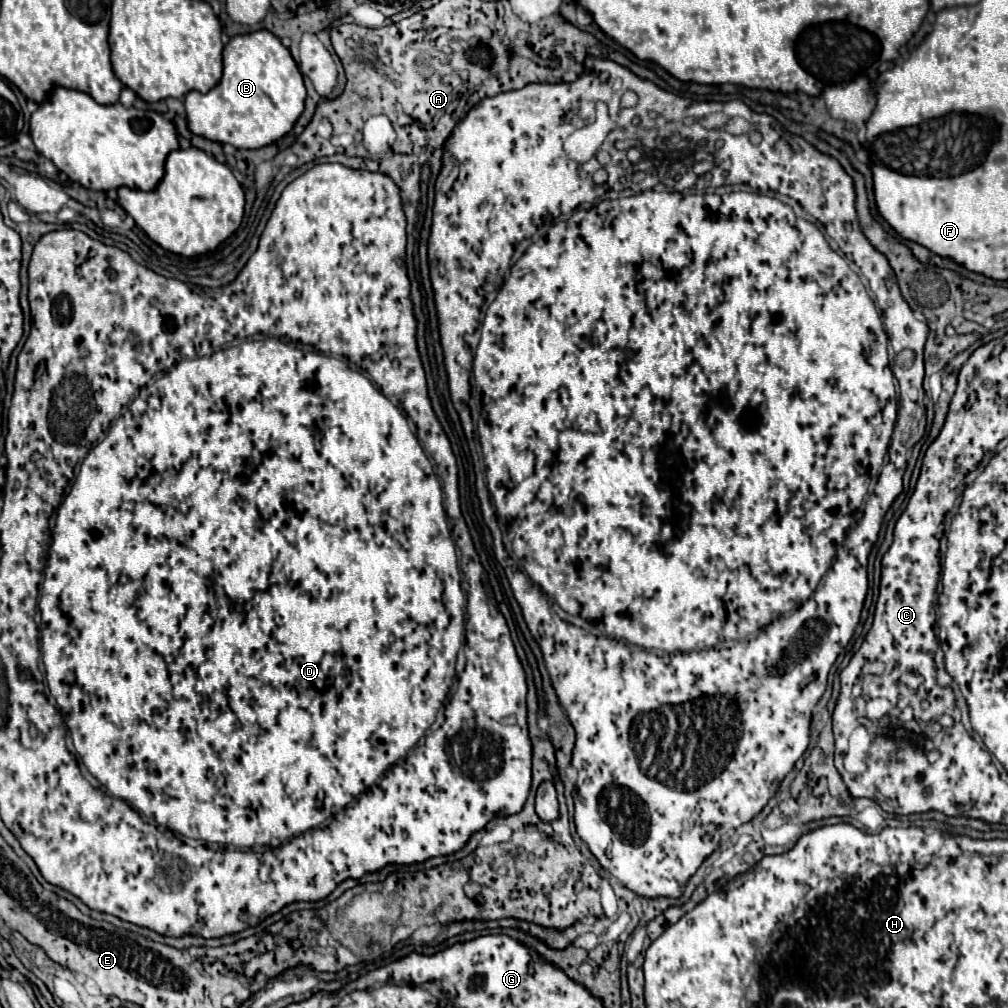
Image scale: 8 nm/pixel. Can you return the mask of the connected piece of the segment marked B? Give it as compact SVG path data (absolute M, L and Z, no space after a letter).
M262 29L248 35L232 37L224 47L224 75L220 83L208 93L190 91L184 97L184 107L188 129L194 135L202 135L218 143L228 143L234 145L236 149L258 149L284 137L294 127L296 119L304 111L304 99L306 99L304 81L290 51L280 43L276 35Z

